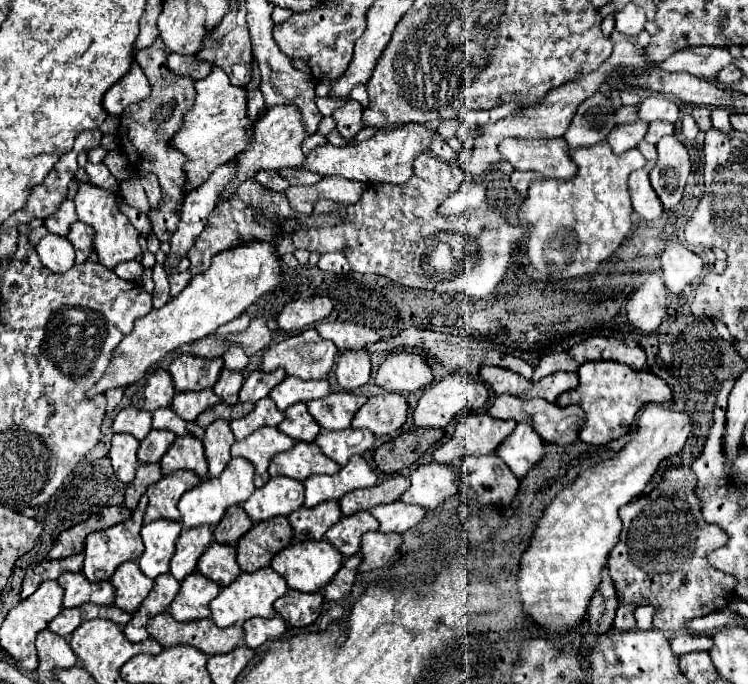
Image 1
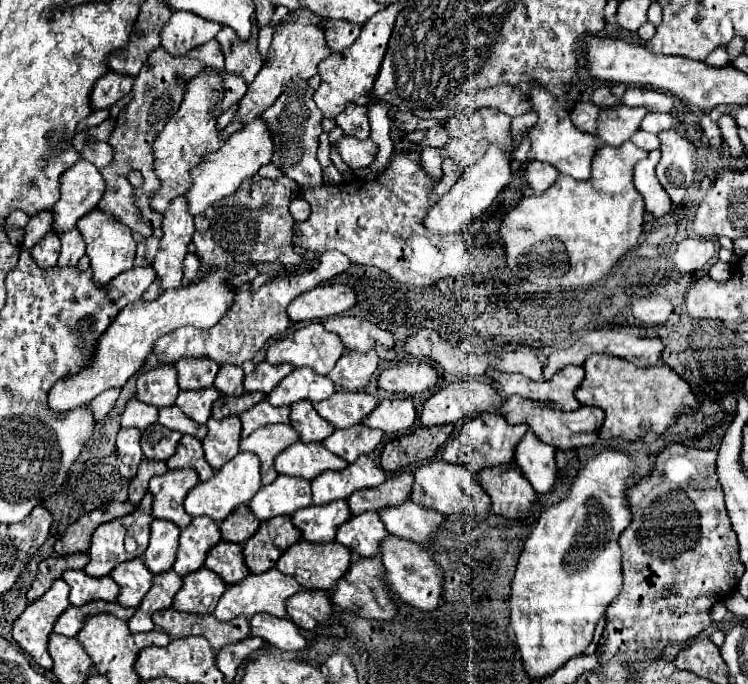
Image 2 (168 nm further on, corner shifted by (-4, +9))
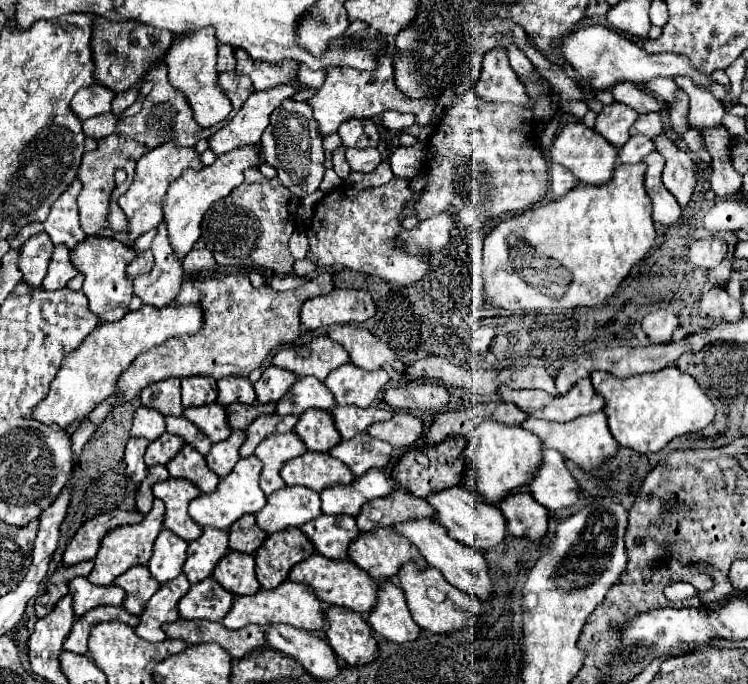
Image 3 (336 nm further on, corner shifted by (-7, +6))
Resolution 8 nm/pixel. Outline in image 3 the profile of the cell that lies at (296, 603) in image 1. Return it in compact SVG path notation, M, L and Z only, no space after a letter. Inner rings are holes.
M331 607L325 613L329 623L327 641L347 665L367 665L377 659L377 639L371 635L369 623L343 607Z

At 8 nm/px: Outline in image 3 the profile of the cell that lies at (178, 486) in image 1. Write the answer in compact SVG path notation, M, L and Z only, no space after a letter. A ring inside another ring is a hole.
M167 479L163 483L157 483L153 487L153 493L157 499L161 499L165 503L163 525L185 541L199 539L199 535L203 533L203 527L199 527L195 521L191 521L187 507L189 507L191 499L199 497L201 491L187 479Z

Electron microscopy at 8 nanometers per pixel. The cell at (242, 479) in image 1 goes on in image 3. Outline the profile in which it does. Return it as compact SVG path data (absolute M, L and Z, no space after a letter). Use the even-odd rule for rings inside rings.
M255 455L247 457L247 459L239 459L237 465L233 467L233 471L223 477L217 485L217 489L209 495L199 495L197 499L191 501L189 505L189 515L195 523L199 523L201 527L209 525L215 529L229 529L239 517L251 513L259 513L265 505L265 495L259 487L259 473L261 473L261 463Z

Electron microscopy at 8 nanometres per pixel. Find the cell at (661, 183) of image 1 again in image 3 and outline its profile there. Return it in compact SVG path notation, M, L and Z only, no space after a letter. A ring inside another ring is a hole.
M665 135L655 137L653 143L655 143L655 149L665 157L663 183L675 195L679 205L685 207L689 203L689 199L693 195L693 187L695 187L695 163L689 157L689 153L681 151Z

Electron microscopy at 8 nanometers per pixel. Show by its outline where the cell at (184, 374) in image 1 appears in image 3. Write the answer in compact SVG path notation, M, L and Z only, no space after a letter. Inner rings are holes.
M209 377L181 379L181 403L183 407L201 407L217 401L217 381Z

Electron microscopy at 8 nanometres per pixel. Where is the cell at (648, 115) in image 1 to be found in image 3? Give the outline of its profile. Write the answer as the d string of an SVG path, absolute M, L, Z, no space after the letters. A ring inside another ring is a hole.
M619 83L619 85L611 87L611 93L617 103L625 103L639 113L651 113L651 111L661 109L661 103L653 95L645 93L641 87L637 87L633 83Z

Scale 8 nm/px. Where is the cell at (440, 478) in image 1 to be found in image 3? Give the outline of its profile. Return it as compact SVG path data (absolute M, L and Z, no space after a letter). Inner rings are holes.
M459 485L459 487L451 487L439 493L431 493L427 497L427 503L435 507L437 515L435 515L435 523L443 525L449 535L469 547L475 547L475 551L485 553L491 547L497 547L505 537L507 537L507 527L505 527L505 517L501 513L501 509L497 509L493 503L481 499L479 495L475 495L473 491L469 491L467 487Z

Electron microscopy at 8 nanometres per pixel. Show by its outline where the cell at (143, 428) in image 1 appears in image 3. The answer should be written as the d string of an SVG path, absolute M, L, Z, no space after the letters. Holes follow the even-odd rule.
M141 405L133 415L131 437L143 437L147 441L155 441L161 433L165 433L165 417L159 411Z

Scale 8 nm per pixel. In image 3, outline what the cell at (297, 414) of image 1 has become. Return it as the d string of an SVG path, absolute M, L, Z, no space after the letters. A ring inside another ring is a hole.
M307 409L299 417L295 433L301 437L309 451L329 451L335 447L335 443L341 441L331 413L319 409Z

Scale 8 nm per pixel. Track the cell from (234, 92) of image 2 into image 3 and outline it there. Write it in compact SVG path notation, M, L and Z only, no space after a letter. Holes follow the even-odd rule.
M165 65L153 67L147 73L147 81L153 81L153 89L145 97L143 109L133 117L121 119L117 129L109 137L97 141L99 147L95 151L85 151L85 155L83 155L83 163L81 163L79 175L77 175L77 179L83 183L83 187L81 187L77 205L79 205L79 215L81 215L81 227L87 235L93 235L93 233L105 229L105 217L107 217L107 209L109 209L109 195L115 187L115 183L113 183L115 169L125 169L129 179L131 179L133 173L135 173L137 159L141 155L149 153L151 149L155 149L155 147L159 147L167 141L175 141L179 147L193 147L199 139L205 139L205 137L215 134L223 125L229 123L237 111L243 107L247 97L255 91L253 83L251 83L251 79L247 79L247 75L239 75L236 71L221 73L219 83L221 83L221 87L225 87L225 93L227 93L232 103L233 110L227 119L213 127L203 128L193 121L191 107L189 107L187 99L183 99L185 95L181 91L177 91L175 87L171 87L171 83L167 81L167 67Z

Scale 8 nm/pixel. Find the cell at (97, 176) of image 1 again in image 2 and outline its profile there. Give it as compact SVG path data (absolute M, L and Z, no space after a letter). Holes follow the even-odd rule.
M78 160L60 178L60 200L54 206L54 232L66 232L78 218L98 206L104 194L104 178L88 160Z

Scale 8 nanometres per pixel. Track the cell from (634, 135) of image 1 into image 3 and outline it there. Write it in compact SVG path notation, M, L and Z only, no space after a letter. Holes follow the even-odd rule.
M611 103L601 109L595 121L595 131L601 133L615 147L623 147L629 141L629 129L637 121L639 113L623 103Z

